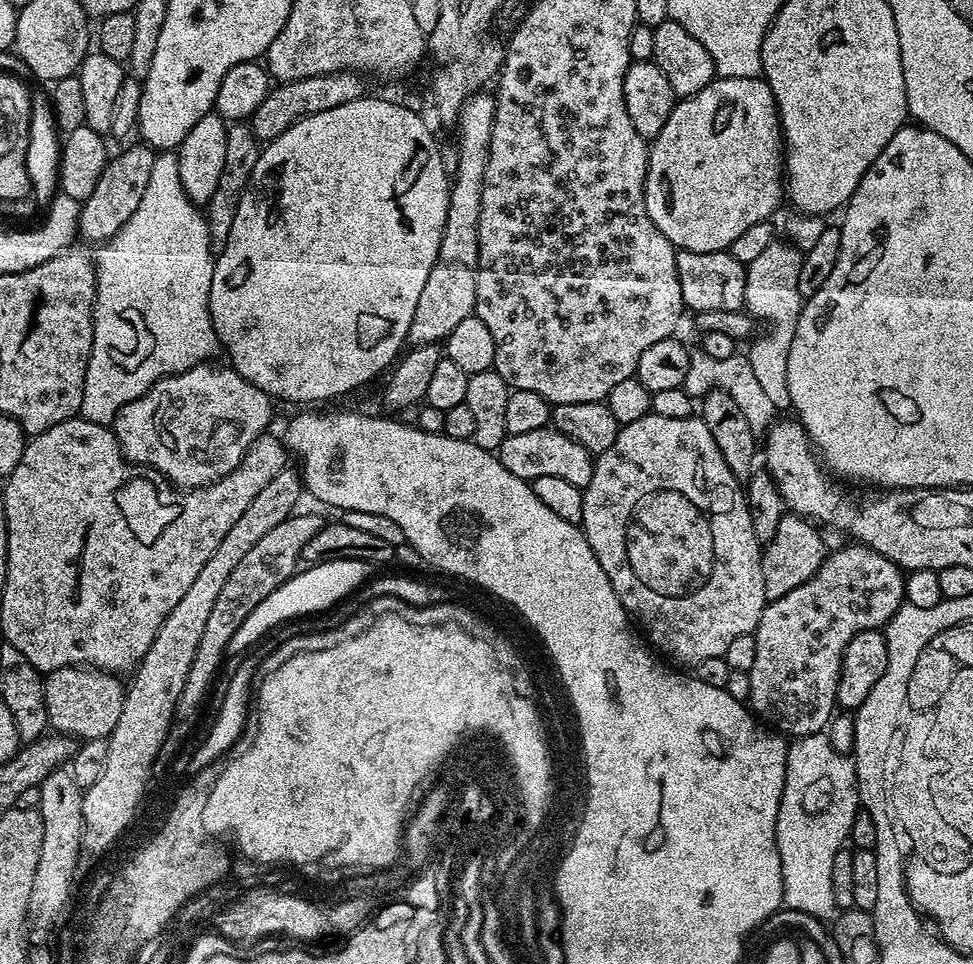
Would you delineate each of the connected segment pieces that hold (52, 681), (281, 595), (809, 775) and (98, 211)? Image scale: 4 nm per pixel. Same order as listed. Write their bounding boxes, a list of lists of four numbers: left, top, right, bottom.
[[43,666,126,742],[226,559,370,657],[776,734,861,921],[78,142,157,242]]

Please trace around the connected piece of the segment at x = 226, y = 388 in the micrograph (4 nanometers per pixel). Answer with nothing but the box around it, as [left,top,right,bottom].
[110,362,274,489]

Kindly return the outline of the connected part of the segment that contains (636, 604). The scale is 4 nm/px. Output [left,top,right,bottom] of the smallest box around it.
[582,414,769,666]

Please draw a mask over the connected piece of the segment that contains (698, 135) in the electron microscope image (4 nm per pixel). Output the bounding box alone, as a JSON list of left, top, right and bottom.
[644,76,786,252]

